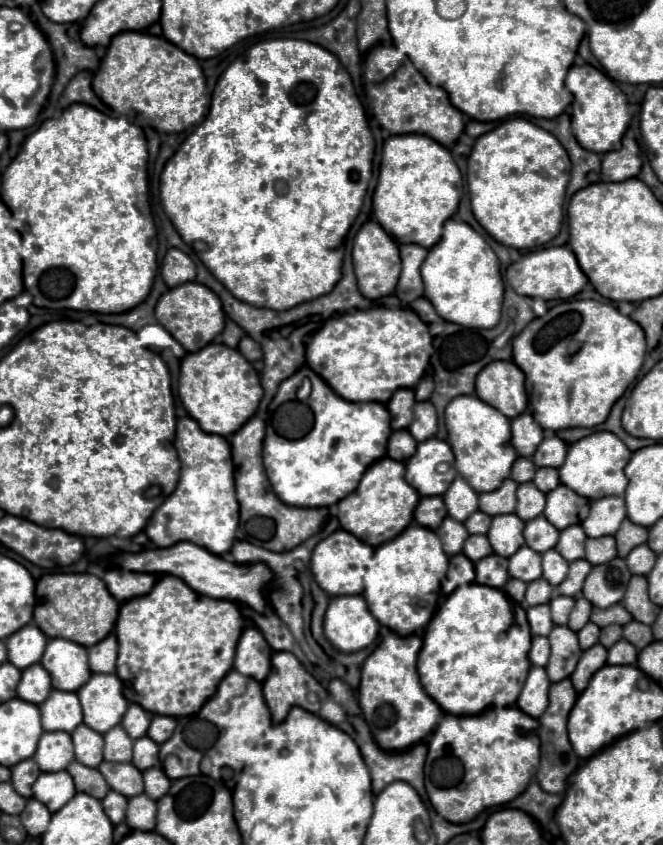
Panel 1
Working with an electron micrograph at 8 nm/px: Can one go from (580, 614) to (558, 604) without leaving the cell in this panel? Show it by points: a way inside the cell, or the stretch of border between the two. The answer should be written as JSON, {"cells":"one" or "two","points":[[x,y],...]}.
{"cells":"two","points":[[567,626],[570,613],[572,612],[572,609],[575,605],[575,598]]}

